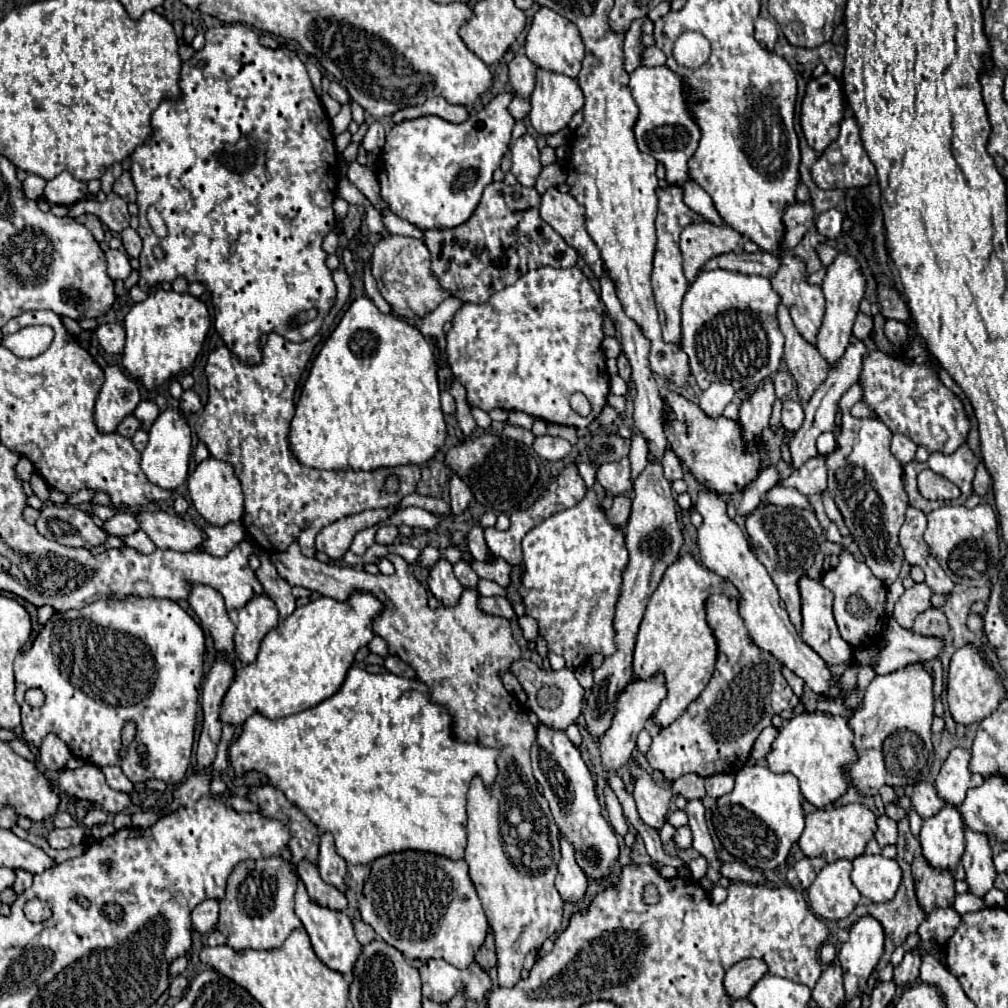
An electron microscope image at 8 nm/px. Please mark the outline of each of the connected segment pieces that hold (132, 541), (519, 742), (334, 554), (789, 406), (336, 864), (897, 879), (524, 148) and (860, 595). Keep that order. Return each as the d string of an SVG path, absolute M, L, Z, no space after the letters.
M136 530L136 534L126 536L126 538L124 538L124 544L136 548L136 550L142 552L142 554L152 554L152 552L156 550L156 544L146 536L144 530Z
M292 542L288 550L268 554L278 574L292 586L304 586L310 592L320 592L322 596L330 596L336 600L346 600L352 590L370 590L374 592L386 606L386 610L374 620L374 634L382 636L388 644L390 654L402 658L416 670L416 678L424 682L430 690L430 702L436 702L448 710L452 716L452 734L460 742L474 742L482 746L496 748L498 760L498 776L496 782L486 788L482 778L474 778L468 790L468 846L464 852L464 860L470 866L470 878L478 890L482 906L486 910L486 918L490 928L496 934L496 954L498 954L498 984L512 988L520 980L524 956L540 948L542 942L552 936L562 922L562 898L554 886L554 878L558 872L560 860L560 844L558 844L558 828L548 808L548 802L538 792L538 782L530 768L530 748L536 740L536 730L526 714L523 705L510 694L502 680L500 672L508 672L514 660L520 660L520 648L510 632L510 622L506 618L492 618L478 608L478 594L474 590L464 590L460 602L454 608L428 608L428 590L422 582L418 582L408 568L408 562L400 556L388 554L388 560L394 564L396 572L390 576L378 574L372 576L360 568L350 566L330 566L316 558L308 558L300 552L298 542Z
M394 506L386 510L364 510L364 514L342 518L340 522L334 522L320 530L320 534L316 536L316 550L326 552L332 560L340 560L344 552L350 548L352 538L358 530L368 528L380 520L386 520L390 514L394 514Z
M786 400L784 408L782 408L782 426L796 432L800 426L804 424L804 410L800 402L794 400Z
M322 834L320 838L320 856L318 856L318 868L324 882L330 886L336 886L340 892L346 892L346 860L336 854L334 838L332 834Z
M860 854L852 864L852 882L862 896L874 902L888 902L894 898L902 882L902 870L896 860L884 858L882 854Z
M530 134L520 136L518 140L512 142L510 146L510 156L512 156L512 174L522 186L532 188L536 184L536 178L542 170L540 164L540 150L536 148L536 140Z
M842 550L838 560L838 566L822 576L822 584L834 594L834 618L842 638L850 646L858 648L866 640L872 640L876 636L876 630L880 628L882 618L878 616L884 616L886 586L872 574L872 570L868 570L864 562L856 562L856 558L848 550Z

